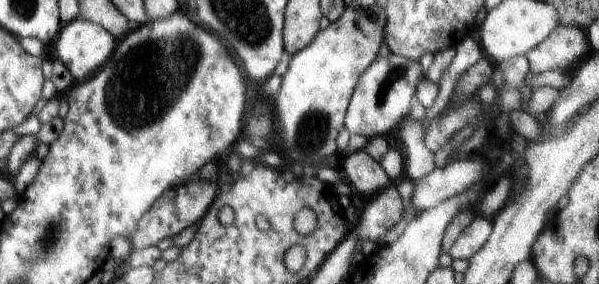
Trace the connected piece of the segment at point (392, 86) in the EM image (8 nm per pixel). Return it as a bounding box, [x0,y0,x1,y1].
[345,52,421,139]

